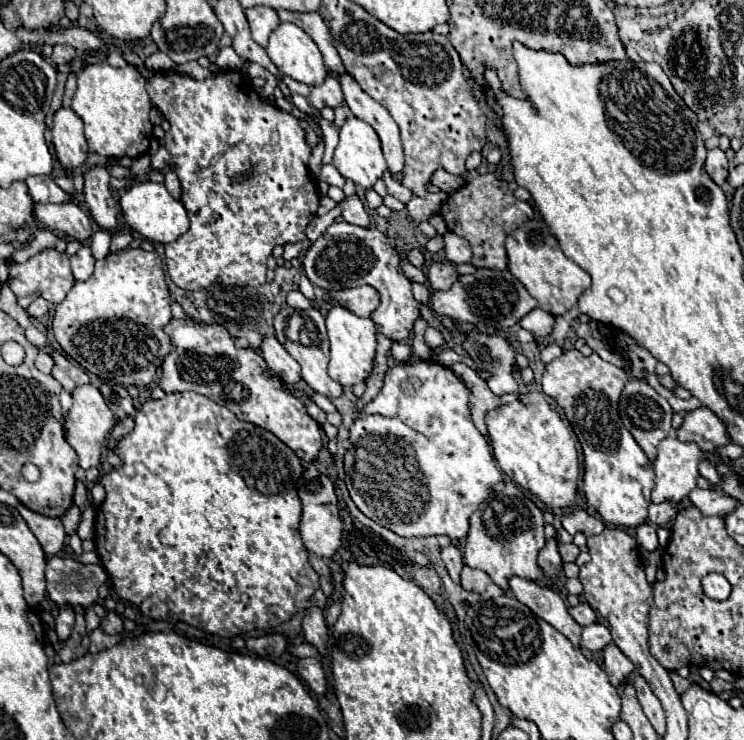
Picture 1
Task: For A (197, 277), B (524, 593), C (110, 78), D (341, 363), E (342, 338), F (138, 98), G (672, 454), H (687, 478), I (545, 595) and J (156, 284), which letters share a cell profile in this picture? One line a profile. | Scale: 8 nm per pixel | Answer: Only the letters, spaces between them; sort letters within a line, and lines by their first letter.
A
B I
C F
D E
G H
J

